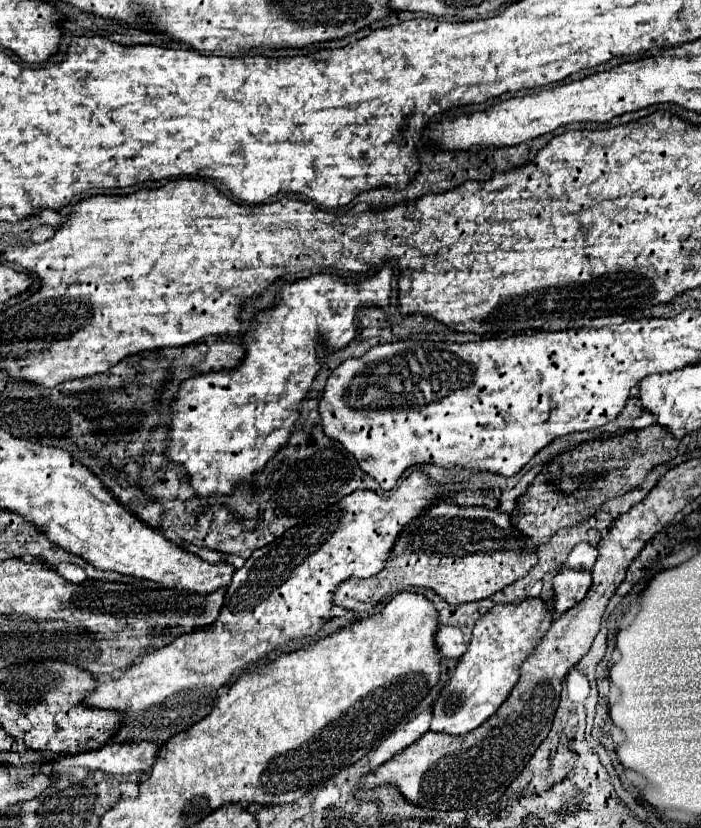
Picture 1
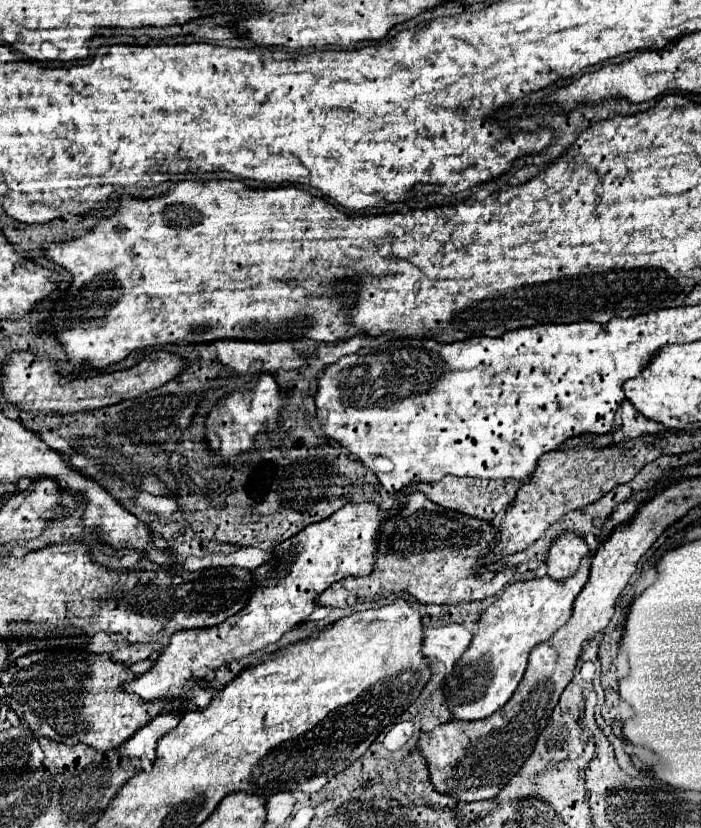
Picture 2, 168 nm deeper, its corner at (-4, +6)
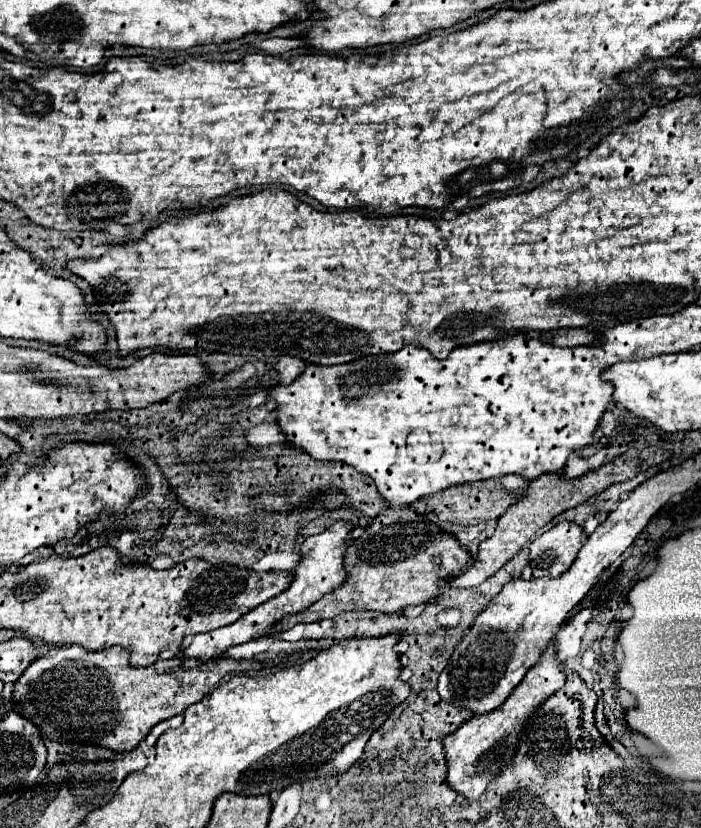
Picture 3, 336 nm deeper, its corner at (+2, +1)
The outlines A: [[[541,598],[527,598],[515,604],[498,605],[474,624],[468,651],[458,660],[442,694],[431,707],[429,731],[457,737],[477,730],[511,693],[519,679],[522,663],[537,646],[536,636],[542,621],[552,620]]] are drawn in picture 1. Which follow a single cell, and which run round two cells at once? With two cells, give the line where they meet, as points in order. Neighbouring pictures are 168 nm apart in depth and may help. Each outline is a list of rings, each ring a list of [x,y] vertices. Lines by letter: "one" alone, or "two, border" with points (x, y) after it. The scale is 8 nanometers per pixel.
A: one

